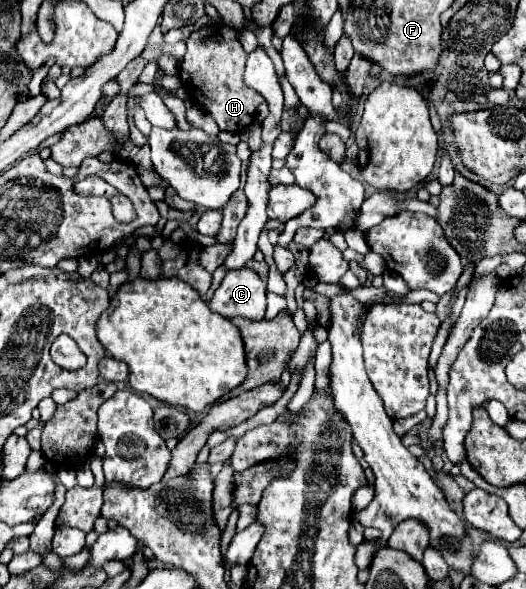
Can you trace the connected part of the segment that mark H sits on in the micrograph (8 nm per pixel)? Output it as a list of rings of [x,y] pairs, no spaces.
[[[227,25],[221,27],[205,27],[195,31],[187,39],[187,51],[183,61],[179,63],[179,77],[189,93],[191,101],[199,105],[199,109],[207,111],[219,125],[221,131],[241,133],[255,121],[255,109],[263,103],[263,95],[243,83],[247,53],[239,43],[239,31]]]

